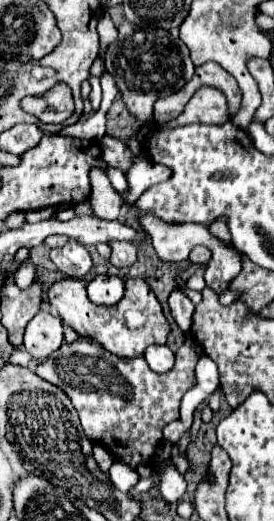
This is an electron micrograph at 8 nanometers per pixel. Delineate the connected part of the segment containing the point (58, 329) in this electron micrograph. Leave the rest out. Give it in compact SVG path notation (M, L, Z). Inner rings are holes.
M38 312L24 332L24 348L38 362L44 362L54 350L62 346L62 320L50 312Z

